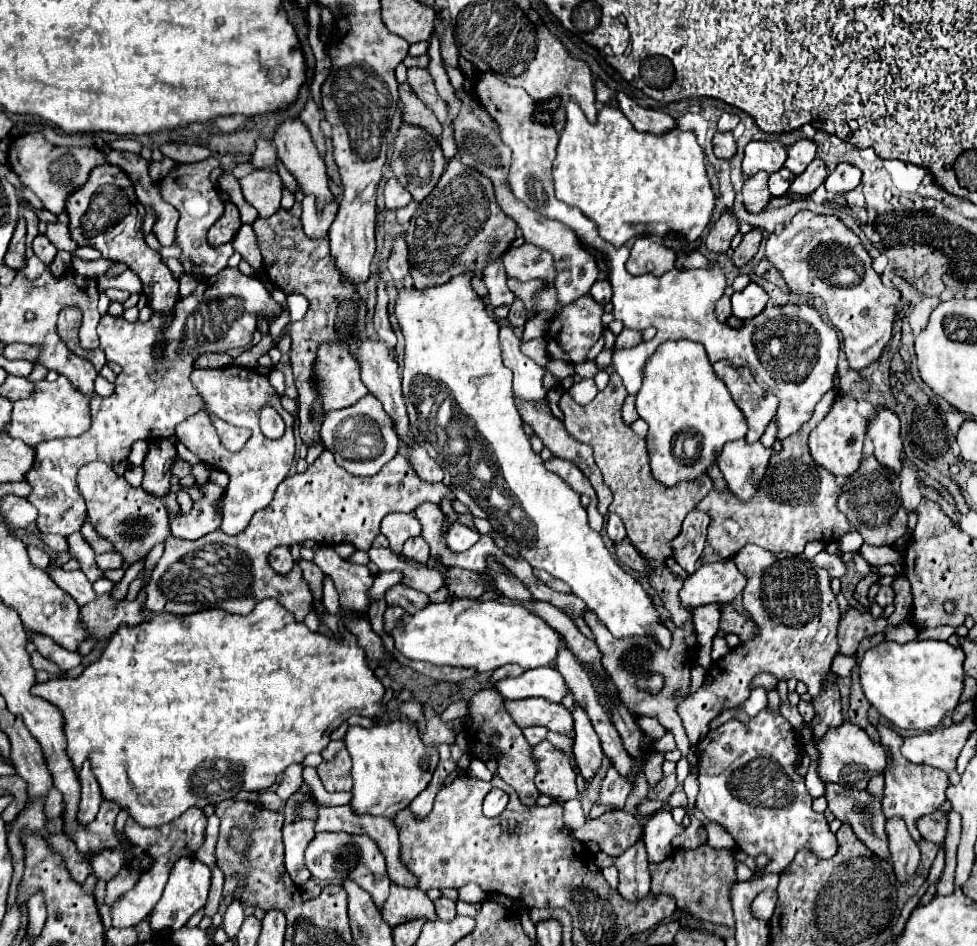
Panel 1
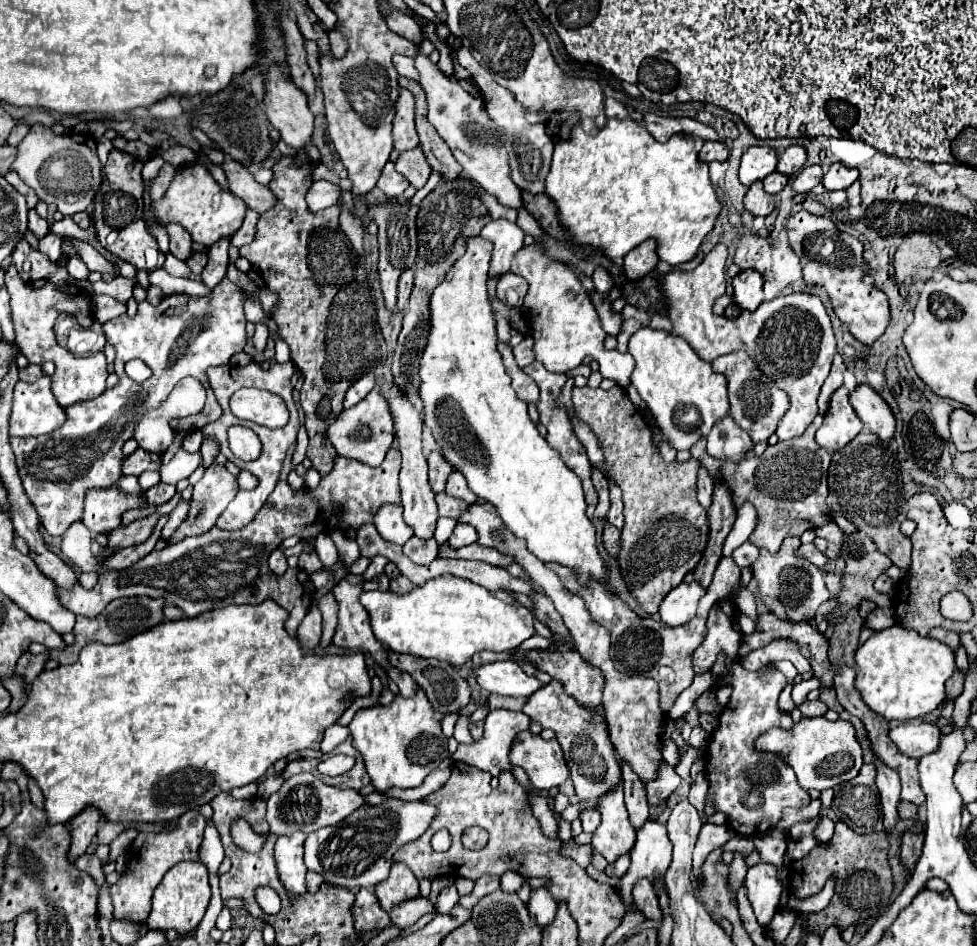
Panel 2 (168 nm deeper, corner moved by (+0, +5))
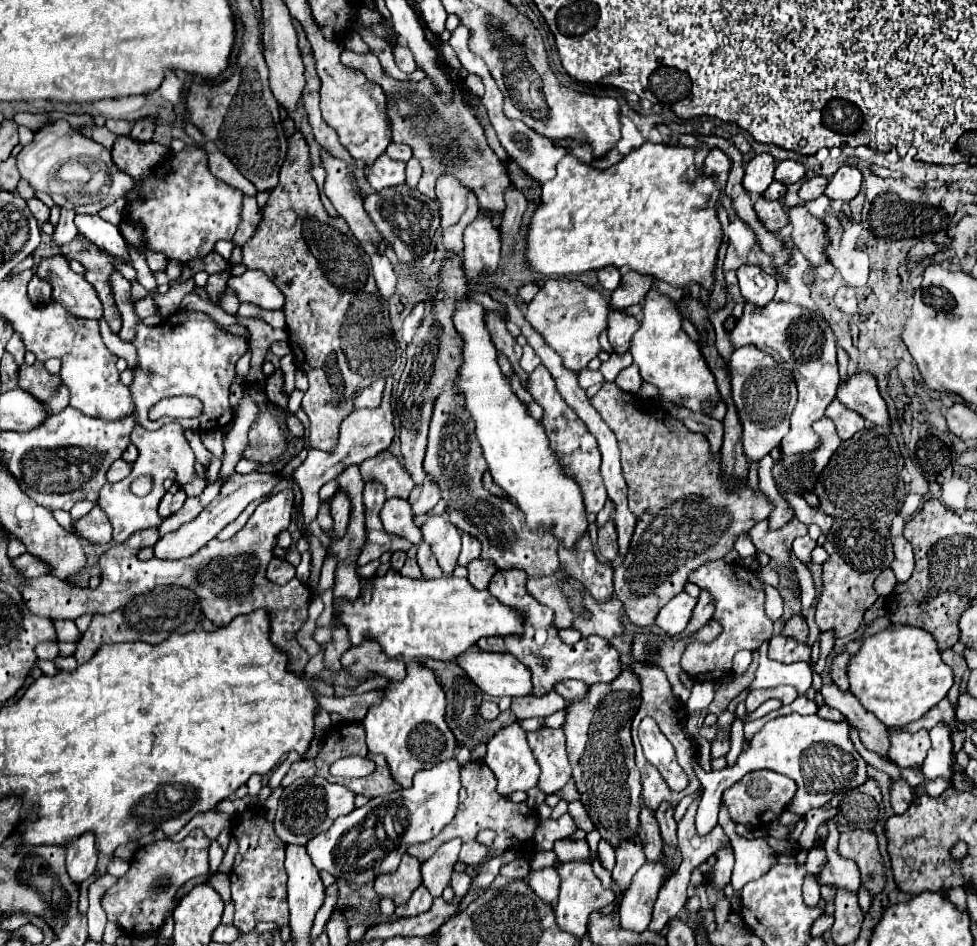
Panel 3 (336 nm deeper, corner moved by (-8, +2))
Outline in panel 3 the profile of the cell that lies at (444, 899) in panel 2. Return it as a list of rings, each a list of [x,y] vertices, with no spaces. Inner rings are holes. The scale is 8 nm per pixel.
[[[453,873],[453,879],[451,879],[451,887],[455,891],[457,897],[465,897],[469,887],[471,887],[471,877],[467,873]]]

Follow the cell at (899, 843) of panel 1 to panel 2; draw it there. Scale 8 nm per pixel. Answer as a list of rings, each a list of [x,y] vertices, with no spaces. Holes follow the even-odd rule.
[[[875,756],[875,768],[877,768],[877,776],[875,776],[875,784],[879,790],[879,798],[881,798],[881,808],[883,808],[883,816],[885,816],[885,830],[893,828],[897,822],[897,804],[901,800],[901,784],[899,784],[899,774],[895,770],[891,770],[885,762],[881,762]]]

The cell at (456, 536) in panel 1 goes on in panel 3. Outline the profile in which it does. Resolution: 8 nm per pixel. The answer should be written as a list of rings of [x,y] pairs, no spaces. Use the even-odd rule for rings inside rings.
[[[463,533],[461,541],[463,541],[463,549],[461,549],[461,553],[459,553],[457,563],[459,563],[459,565],[467,565],[469,561],[473,561],[473,559],[479,557],[479,553],[481,553],[481,543],[479,543],[473,535],[469,535],[469,533]]]

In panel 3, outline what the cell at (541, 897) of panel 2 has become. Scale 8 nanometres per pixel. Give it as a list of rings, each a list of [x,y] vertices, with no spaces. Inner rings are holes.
[[[553,867],[541,869],[541,871],[533,871],[529,875],[529,887],[535,891],[537,897],[541,897],[541,901],[549,907],[557,905],[557,897],[559,897],[559,873]]]

